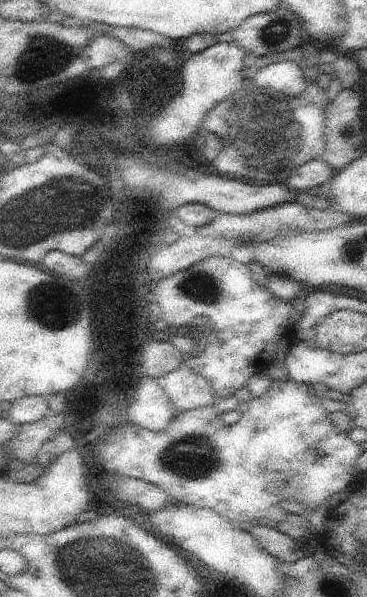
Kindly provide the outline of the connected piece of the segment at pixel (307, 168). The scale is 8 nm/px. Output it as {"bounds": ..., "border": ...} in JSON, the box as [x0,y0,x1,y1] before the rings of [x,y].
{"bounds":[286,157,334,193],"border":[[[316,157],[293,172],[286,185],[298,193],[325,189],[334,176],[334,169],[322,158]]]}

